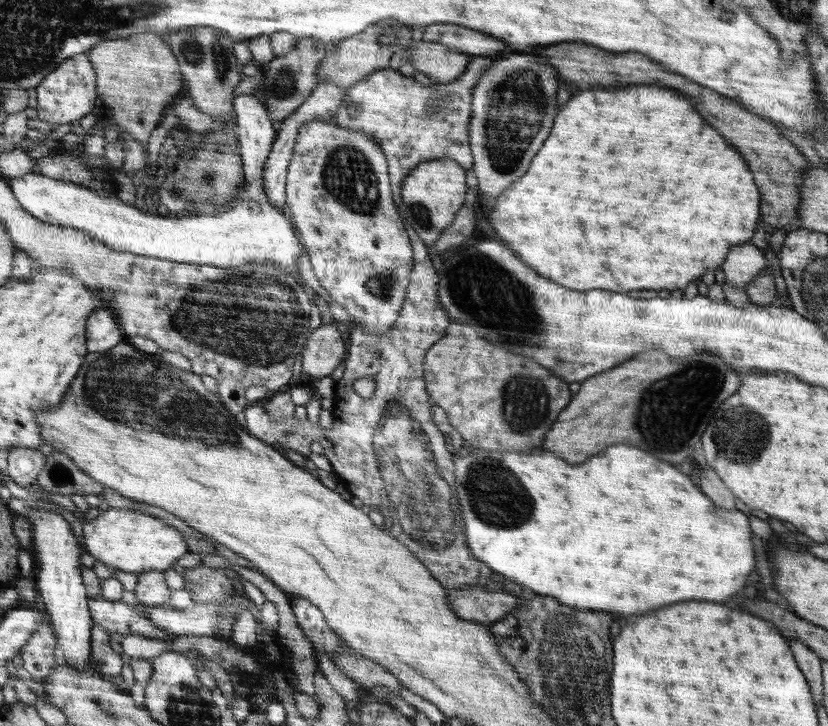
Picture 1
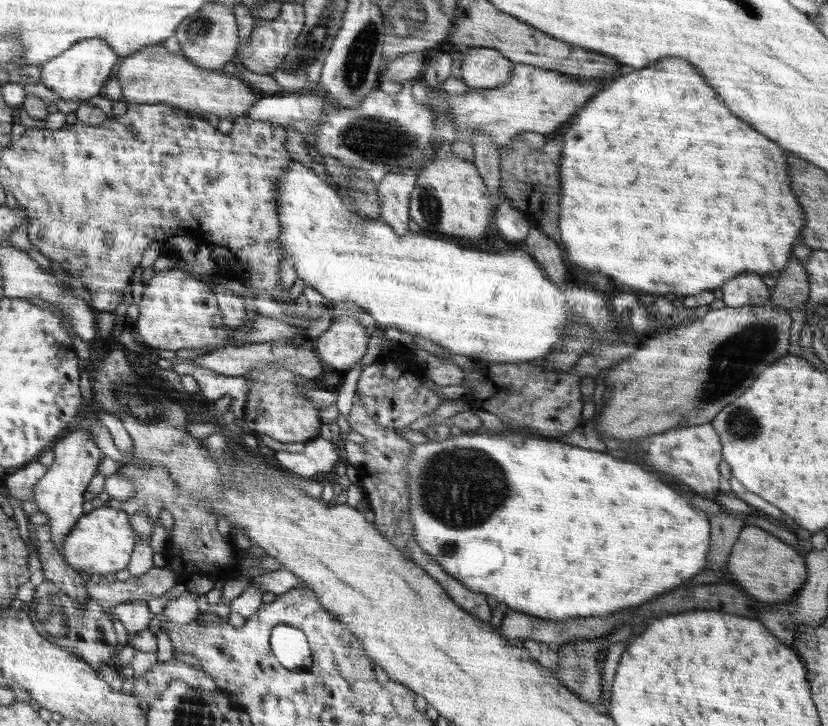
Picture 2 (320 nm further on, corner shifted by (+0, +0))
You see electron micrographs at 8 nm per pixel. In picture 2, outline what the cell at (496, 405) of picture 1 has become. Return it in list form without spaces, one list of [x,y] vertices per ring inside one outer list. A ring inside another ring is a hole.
[[[632,344],[630,346],[618,345],[603,351],[596,350],[582,355],[576,364],[566,371],[550,371],[543,366],[532,365],[530,361],[526,361],[492,363],[488,367],[488,371],[486,369],[485,374],[482,374],[480,370],[484,367],[483,360],[477,359],[474,361],[476,367],[470,373],[465,374],[462,384],[472,387],[472,392],[466,395],[466,399],[477,404],[482,410],[494,414],[502,422],[508,422],[508,418],[510,418],[518,426],[528,426],[542,434],[562,438],[584,423],[581,418],[583,401],[582,393],[580,393],[580,381],[585,376],[592,376],[598,380],[606,369],[627,359],[637,348],[637,345]]]

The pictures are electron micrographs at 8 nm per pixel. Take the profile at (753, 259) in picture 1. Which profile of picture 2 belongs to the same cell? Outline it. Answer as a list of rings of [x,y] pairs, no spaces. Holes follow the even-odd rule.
[[[742,274],[727,280],[722,286],[722,300],[725,306],[741,307],[761,305],[771,300],[771,289],[759,274]]]

